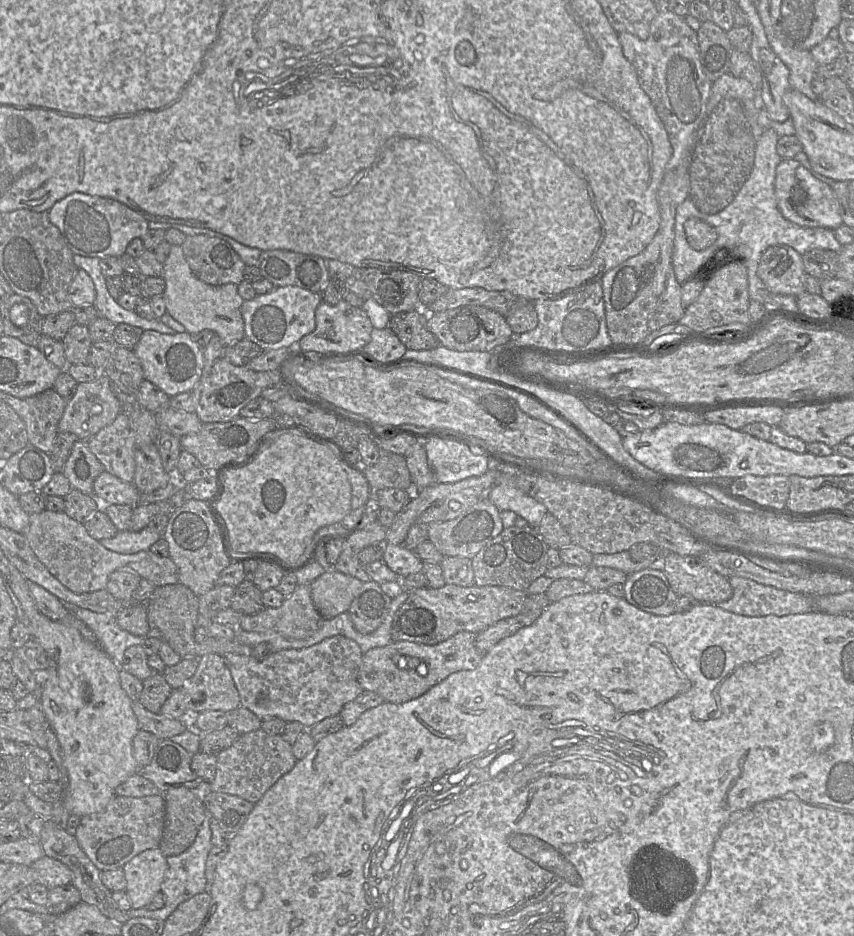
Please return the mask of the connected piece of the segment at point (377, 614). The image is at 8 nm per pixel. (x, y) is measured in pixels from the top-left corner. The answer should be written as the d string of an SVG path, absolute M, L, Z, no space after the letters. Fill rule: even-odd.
M377 582L363 583L348 610L355 629L361 634L375 631L386 618L391 600Z

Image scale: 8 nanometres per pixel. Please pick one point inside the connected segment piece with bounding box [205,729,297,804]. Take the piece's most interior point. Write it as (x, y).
(254, 763)

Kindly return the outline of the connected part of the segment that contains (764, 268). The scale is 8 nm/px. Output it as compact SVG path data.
M784 244L768 247L757 269L757 275L771 292L795 297L806 291L804 274L802 255Z

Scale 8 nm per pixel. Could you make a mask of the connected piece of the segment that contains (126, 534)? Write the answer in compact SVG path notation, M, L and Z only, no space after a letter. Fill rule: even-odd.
M145 527L140 531L118 531L114 537L99 540L99 542L111 551L134 554L140 551L148 551L150 546L162 536L163 533L157 533Z

